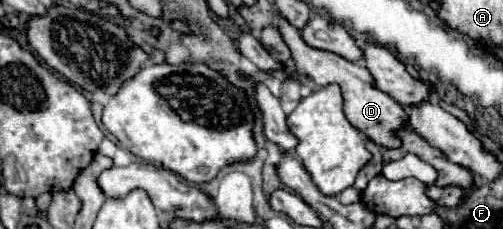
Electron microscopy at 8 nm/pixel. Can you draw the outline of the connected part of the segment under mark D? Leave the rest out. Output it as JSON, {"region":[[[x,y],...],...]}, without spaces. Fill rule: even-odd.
{"region":[[[279,19],[281,21],[281,37],[287,45],[297,45],[293,53],[295,57],[295,65],[297,65],[297,73],[299,75],[305,75],[309,79],[315,81],[317,87],[323,87],[323,85],[331,85],[331,83],[337,83],[343,91],[343,99],[345,99],[345,117],[349,119],[349,123],[353,127],[357,127],[361,133],[365,133],[367,137],[371,137],[375,143],[379,143],[381,147],[399,147],[399,139],[393,137],[393,131],[397,129],[403,129],[405,127],[405,119],[407,119],[407,113],[405,109],[395,101],[391,99],[387,93],[379,91],[373,83],[373,77],[371,73],[367,71],[365,65],[361,63],[351,63],[331,51],[321,51],[321,49],[311,49],[301,33],[289,25],[285,19]]]}

